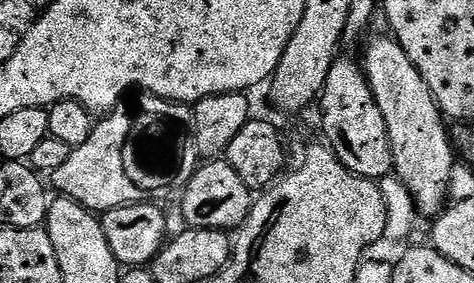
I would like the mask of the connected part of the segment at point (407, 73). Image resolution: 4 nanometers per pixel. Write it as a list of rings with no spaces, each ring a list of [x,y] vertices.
[[[385,36],[370,42],[363,59],[365,76],[387,122],[387,134],[393,147],[393,172],[401,179],[400,187],[412,196],[418,213],[436,218],[450,199],[449,183],[455,167],[451,132],[427,82],[423,82],[419,70],[415,70],[415,62],[407,58],[398,40]]]

